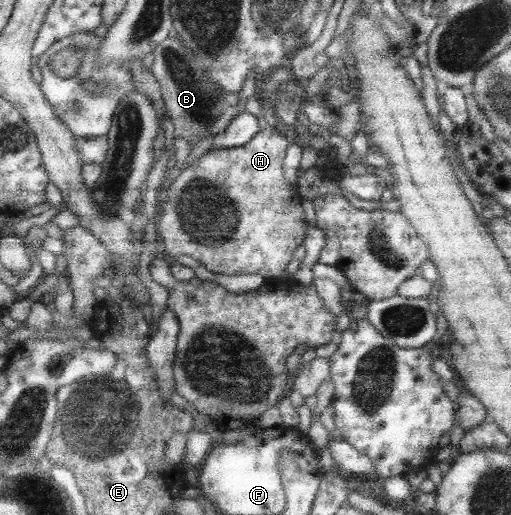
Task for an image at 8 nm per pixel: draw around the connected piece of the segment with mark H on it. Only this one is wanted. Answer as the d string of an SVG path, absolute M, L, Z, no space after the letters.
M266 125L241 147L208 150L181 170L167 186L165 201L158 207L155 225L160 253L172 258L187 255L217 274L256 273L264 279L281 275L295 247L302 244L308 226L303 219L301 197L283 179L283 158L289 144L289 137Z

